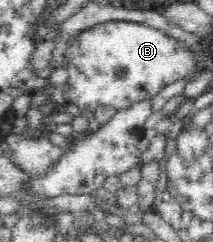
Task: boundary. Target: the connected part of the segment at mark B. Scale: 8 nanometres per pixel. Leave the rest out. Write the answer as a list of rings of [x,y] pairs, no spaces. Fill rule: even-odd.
[[[110,21],[83,30],[75,35],[68,50],[64,52],[64,59],[69,78],[63,87],[63,97],[86,113],[94,112],[100,105],[111,105],[116,111],[126,109],[141,99],[154,97],[167,85],[184,79],[195,70],[193,52],[184,43],[154,27],[146,27],[142,23],[132,21]],[[118,68],[125,69],[125,74],[121,78],[117,76]]]

